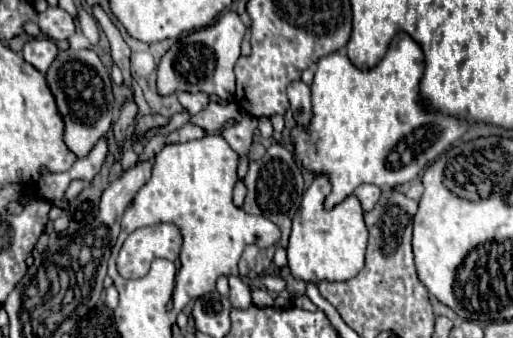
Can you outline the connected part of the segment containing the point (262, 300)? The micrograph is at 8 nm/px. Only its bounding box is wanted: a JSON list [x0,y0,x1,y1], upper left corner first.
[252,288,274,306]

